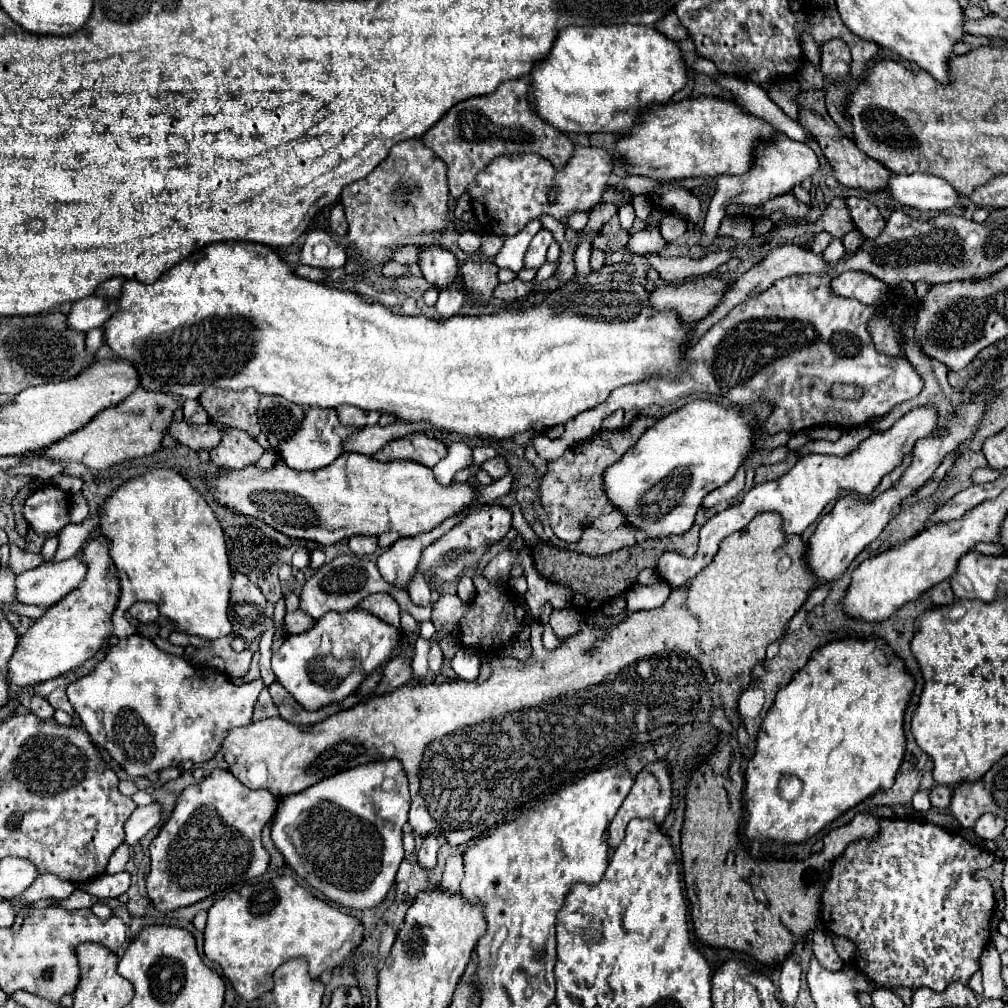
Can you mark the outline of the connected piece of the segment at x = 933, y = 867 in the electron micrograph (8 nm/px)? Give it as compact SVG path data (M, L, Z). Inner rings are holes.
M884 818L882 828L880 828L880 836L878 836L876 842L866 842L866 840L852 842L834 860L830 882L826 884L826 890L822 894L822 922L828 930L832 930L832 934L844 936L844 938L854 942L854 948L856 948L854 960L852 960L854 968L860 970L876 986L882 986L882 988L920 988L920 986L928 986L934 992L942 992L952 982L968 984L970 976L980 968L978 958L980 958L982 950L990 942L990 918L992 918L994 904L996 904L994 888L992 888L990 880L980 878L978 872L984 870L984 868L990 868L994 860L996 860L996 856L992 852L988 852L980 846L972 846L962 836L950 834L936 824L930 824L930 822L924 822L924 820L888 820L888 818Z

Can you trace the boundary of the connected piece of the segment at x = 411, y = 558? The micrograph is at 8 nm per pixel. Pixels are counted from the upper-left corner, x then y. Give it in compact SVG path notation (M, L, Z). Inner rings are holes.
M460 514L460 516L454 516L454 518L448 518L446 522L442 522L438 528L434 528L432 532L428 534L420 534L420 536L414 536L414 538L398 538L388 550L384 550L380 556L378 556L378 570L382 574L382 578L394 586L400 586L400 584L406 584L414 570L416 570L416 564L418 564L418 558L420 558L420 552L434 540L438 540L444 532L448 532L452 526L456 526L462 518L466 516Z

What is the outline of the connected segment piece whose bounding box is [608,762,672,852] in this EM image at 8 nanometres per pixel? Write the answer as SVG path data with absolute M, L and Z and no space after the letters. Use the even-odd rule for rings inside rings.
M654 762L648 764L634 780L634 786L630 790L630 794L626 796L624 804L620 806L620 810L616 812L610 828L608 828L608 850L614 852L616 846L620 846L622 838L624 838L624 830L628 826L628 822L632 818L652 818L658 826L664 822L664 818L668 816L672 808L672 786L670 786L670 774L664 762Z

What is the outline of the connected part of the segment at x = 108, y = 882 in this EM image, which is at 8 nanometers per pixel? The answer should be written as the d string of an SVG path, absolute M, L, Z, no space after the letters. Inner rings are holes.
M118 872L118 874L102 874L86 884L80 886L82 890L90 892L96 898L118 898L130 888L130 874L128 872Z

